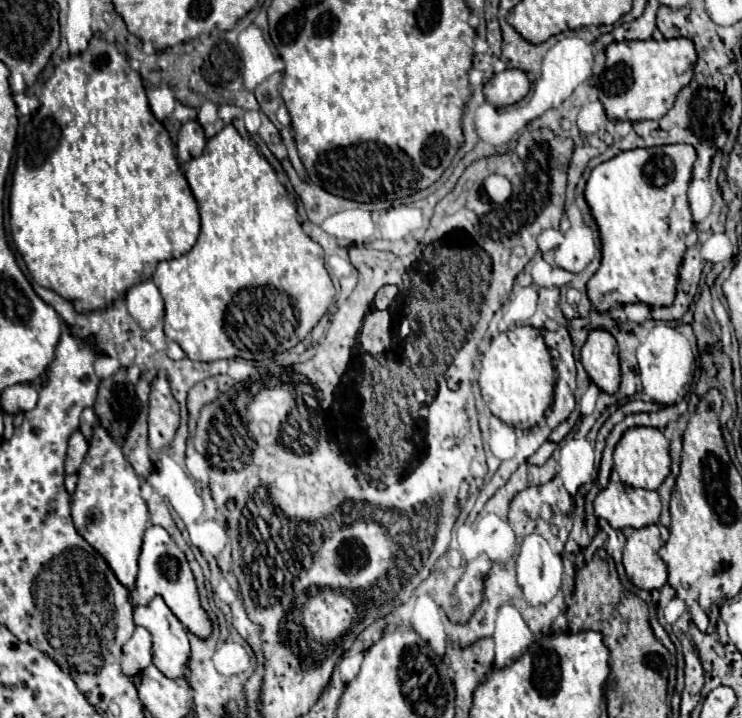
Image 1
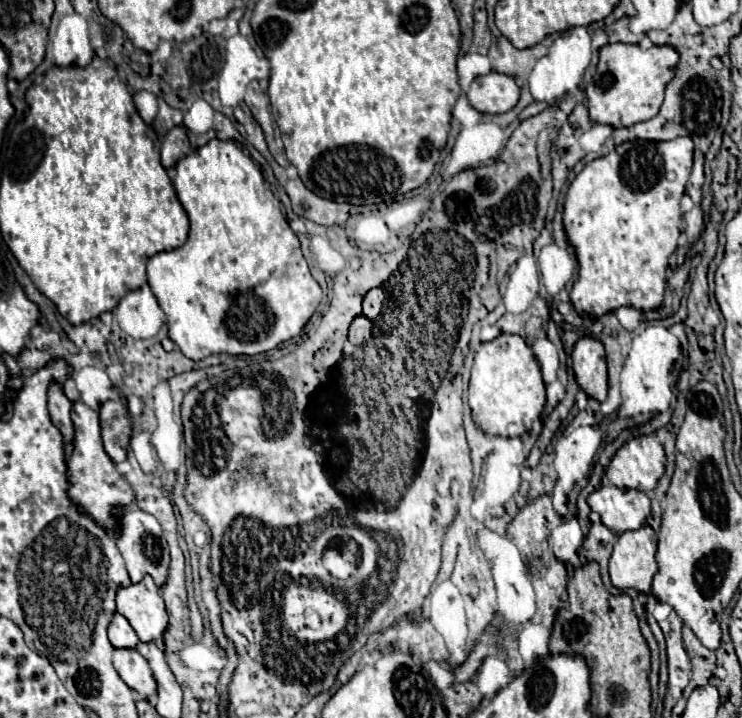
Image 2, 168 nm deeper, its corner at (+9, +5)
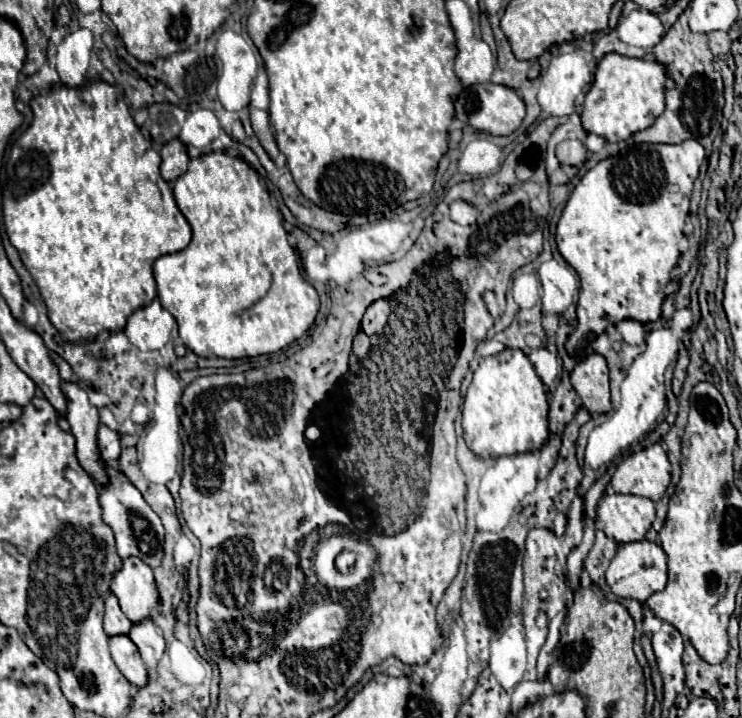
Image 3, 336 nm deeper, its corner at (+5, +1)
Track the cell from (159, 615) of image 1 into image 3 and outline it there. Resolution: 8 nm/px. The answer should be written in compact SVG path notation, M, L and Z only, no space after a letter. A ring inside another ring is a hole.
M139 557L123 559L123 567L111 579L111 591L119 597L123 613L133 623L149 617L151 609L159 603L153 571Z

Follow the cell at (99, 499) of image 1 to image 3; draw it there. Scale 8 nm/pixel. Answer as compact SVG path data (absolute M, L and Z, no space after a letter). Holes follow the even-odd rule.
M63 381L61 391L67 401L65 417L71 425L71 433L77 439L79 463L83 465L83 469L87 469L87 473L95 479L95 483L103 485L103 481L107 481L107 475L103 473L103 469L99 469L99 465L95 465L95 457L99 457L99 453L95 453L95 433L99 427L99 411L89 403L87 391L79 383Z

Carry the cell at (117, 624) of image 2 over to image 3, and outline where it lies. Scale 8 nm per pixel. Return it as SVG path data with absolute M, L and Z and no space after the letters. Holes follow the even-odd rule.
M109 593L107 601L105 601L105 615L103 615L103 625L107 635L127 635L131 629L131 621L125 617L125 613L121 611L117 597L113 593Z

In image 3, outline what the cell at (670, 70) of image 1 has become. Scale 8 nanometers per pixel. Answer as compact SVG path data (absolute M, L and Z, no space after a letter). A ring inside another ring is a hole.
M607 53L595 69L593 83L583 101L581 123L587 133L595 133L609 143L623 141L655 123L665 109L665 67L651 59L631 59L619 53Z

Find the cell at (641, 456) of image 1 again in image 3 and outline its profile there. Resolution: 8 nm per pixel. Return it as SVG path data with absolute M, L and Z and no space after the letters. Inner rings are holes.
M661 445L629 455L617 465L611 479L615 493L631 493L659 501L671 483L671 463Z

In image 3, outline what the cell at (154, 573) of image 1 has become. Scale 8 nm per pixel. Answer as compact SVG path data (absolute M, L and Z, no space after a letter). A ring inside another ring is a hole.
M105 463L105 473L109 477L107 485L97 485L99 489L99 503L101 503L101 519L105 525L109 525L115 533L117 541L117 553L121 557L139 557L149 567L157 567L163 557L163 525L157 513L149 507L149 503L143 499L143 495L137 491L137 487L115 467L109 467Z

